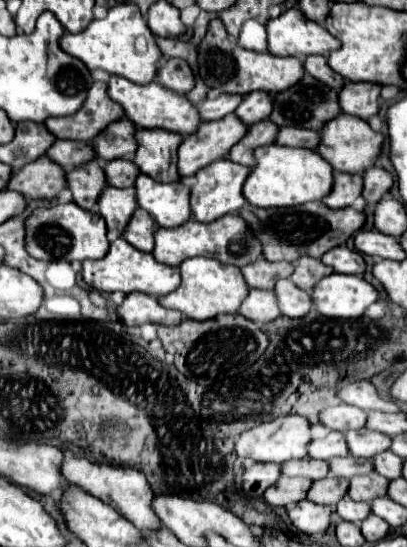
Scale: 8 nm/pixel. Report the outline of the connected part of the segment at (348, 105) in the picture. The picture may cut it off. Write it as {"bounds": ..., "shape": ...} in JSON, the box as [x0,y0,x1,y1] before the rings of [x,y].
{"bounds":[340,83,382,119],"shape":[[[346,83],[340,93],[340,107],[342,113],[356,115],[360,119],[368,119],[370,115],[376,115],[380,109],[378,97],[380,97],[382,85],[376,83]]]}

